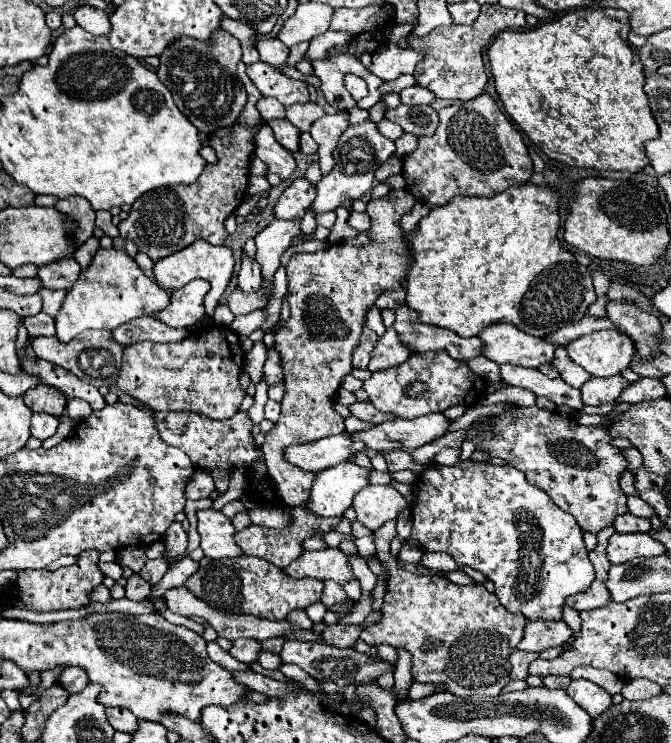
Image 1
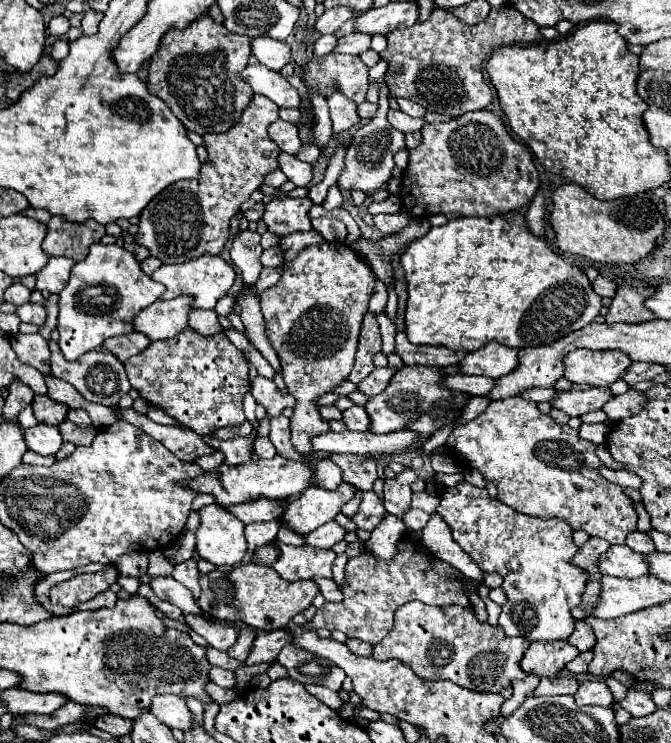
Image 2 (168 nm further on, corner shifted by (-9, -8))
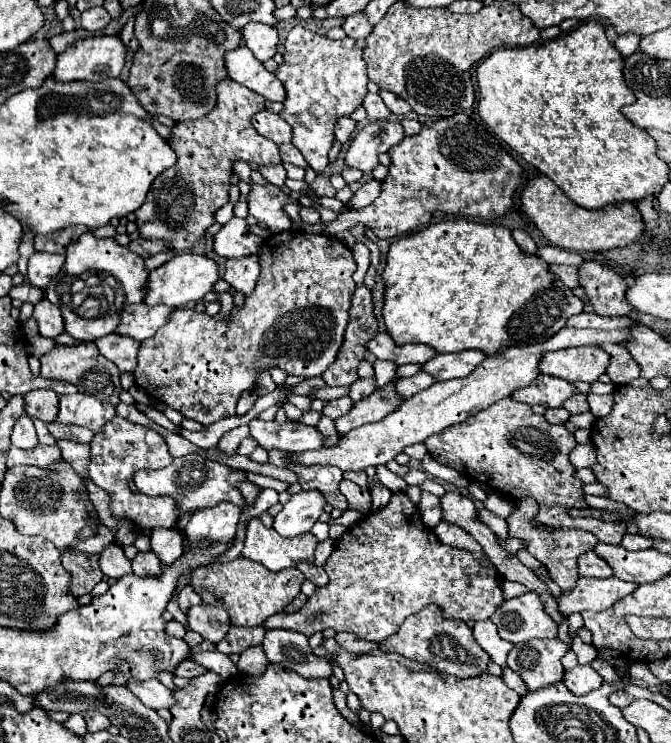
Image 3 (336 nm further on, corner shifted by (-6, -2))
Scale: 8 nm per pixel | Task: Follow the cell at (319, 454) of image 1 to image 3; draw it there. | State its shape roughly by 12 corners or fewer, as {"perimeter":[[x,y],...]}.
{"perimeter":[[175,458],[161,470],[141,470],[143,494],[177,498],[181,514],[219,502],[245,506],[239,490],[247,470]]}

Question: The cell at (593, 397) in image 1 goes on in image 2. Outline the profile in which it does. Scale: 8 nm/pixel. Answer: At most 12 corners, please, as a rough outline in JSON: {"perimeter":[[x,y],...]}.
{"perimeter":[[608,388],[558,390],[552,406],[582,416],[610,400]]}

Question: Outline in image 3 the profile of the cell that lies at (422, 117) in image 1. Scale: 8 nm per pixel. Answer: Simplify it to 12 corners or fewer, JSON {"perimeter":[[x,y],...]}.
{"perimeter":[[367,94],[363,106],[369,120],[391,118],[379,94]]}

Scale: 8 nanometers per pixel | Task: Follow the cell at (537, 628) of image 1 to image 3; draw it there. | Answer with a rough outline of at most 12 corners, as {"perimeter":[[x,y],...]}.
{"perimeter":[[563,640],[515,644],[507,664],[529,690],[563,678]]}

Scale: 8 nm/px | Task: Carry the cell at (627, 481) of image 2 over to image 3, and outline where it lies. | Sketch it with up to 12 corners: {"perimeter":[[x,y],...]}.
{"perimeter":[[579,444],[569,458],[577,468],[597,464],[595,448]]}

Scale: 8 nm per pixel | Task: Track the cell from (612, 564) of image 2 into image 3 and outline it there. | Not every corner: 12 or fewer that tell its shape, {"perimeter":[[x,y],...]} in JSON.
{"perimeter":[[595,550],[579,558],[579,576],[609,578],[613,568]]}

